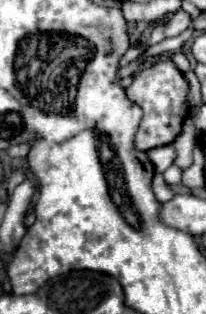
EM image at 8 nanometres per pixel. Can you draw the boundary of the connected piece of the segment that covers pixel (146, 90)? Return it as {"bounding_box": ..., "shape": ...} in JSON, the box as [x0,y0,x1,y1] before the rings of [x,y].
{"bounding_box":[126,59,190,151],"shape":[[[170,59],[154,63],[152,67],[138,71],[132,85],[126,89],[126,95],[144,109],[140,129],[136,133],[136,149],[148,151],[154,147],[162,147],[162,145],[172,143],[178,137],[184,119],[190,113],[190,107],[186,103],[188,83],[182,71]]]}

